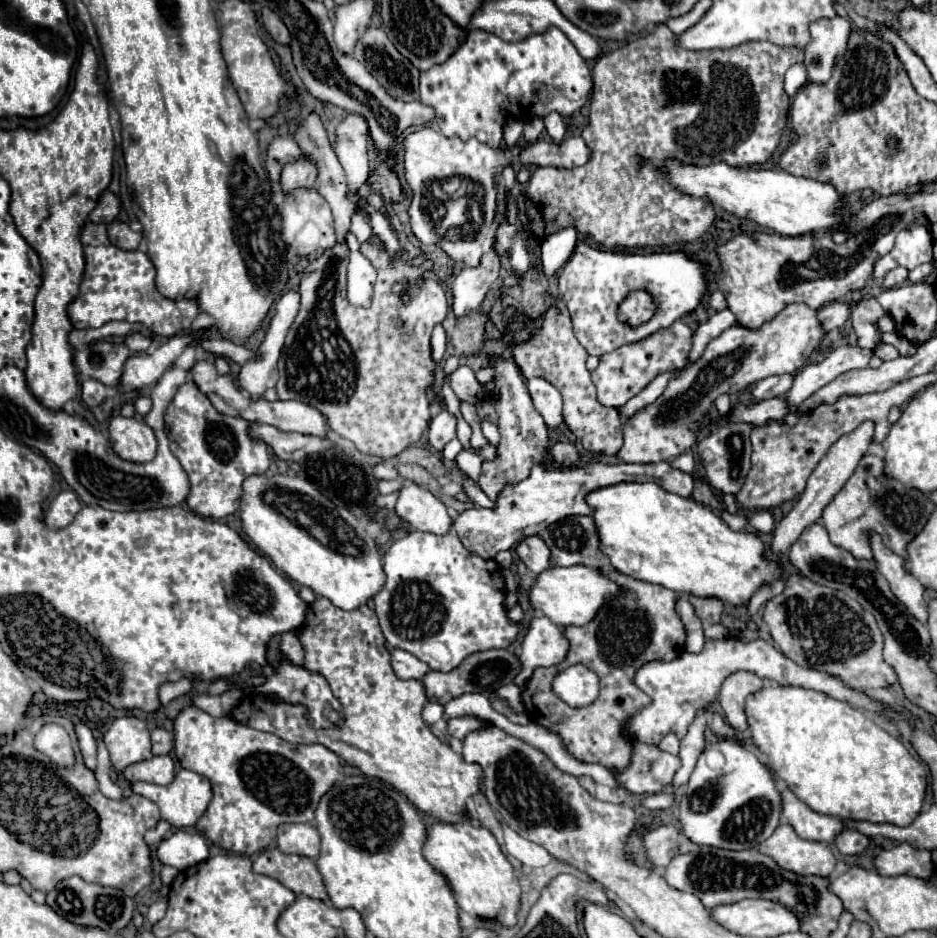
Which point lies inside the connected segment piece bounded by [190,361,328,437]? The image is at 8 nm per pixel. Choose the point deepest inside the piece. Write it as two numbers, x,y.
223,391

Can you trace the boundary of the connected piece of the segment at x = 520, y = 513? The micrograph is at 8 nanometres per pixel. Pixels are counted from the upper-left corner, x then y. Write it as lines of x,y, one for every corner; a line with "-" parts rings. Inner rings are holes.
666,461
662,463
648,463
648,465
628,465
628,463
618,463
618,465
604,465
604,463
592,463
586,467
564,467
564,469
542,469
540,465
532,469
530,477
506,485
498,499
494,501
492,509
486,507
470,507
462,513
458,513
452,519
452,531
458,533
458,539
462,545
482,557
482,559
494,559
498,551
502,549
512,549
518,539
524,535
538,535
544,531
548,525
552,525
558,519
570,517
570,515
590,515
590,507
586,505
586,493
598,489
598,487
608,487
614,483
622,481
634,481
634,483
656,483
662,489
676,493
680,497
690,497
694,481
692,475
686,475
678,469
672,469

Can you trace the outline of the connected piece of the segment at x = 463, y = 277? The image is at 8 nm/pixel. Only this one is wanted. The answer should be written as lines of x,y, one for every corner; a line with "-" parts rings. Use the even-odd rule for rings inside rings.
492,249
482,255
478,267
466,267
460,271
460,275
452,283
452,295
454,295
454,315
466,315
472,309
478,309
490,291
492,283
496,281
500,273
500,255

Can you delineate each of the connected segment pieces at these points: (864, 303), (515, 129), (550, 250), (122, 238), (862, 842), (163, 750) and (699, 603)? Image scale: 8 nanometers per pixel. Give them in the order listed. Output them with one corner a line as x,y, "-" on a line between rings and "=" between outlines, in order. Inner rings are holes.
866,295
860,301
856,301
850,319
852,319
852,327
858,335
858,345
860,347
874,349
874,341
878,337
876,321
884,315
888,315
888,313
880,307
880,303
876,301
874,295
=
508,119
506,121
506,127
504,127
504,141
512,147
512,145
516,145
518,141
520,141
520,137
522,137
522,121
520,119
=
570,227
570,229
564,229
560,233
546,237
540,243
540,263
542,263
542,271
548,279
556,271
560,271
560,267
570,259
572,251
576,247
576,241
578,241
578,233
=
112,221
108,223
108,237
110,241
120,247
120,249
126,249
126,251
132,251
138,247
138,243
142,241
142,233
136,233
128,227
128,223
122,223
122,221
=
844,829
844,831
840,831
840,833
834,837
834,841
832,841
832,845
834,845
842,855
862,853
862,851
868,847
868,843
870,843
870,839
868,839
866,835
862,835
862,833
858,833
858,831
854,831
854,829
=
154,729
152,731
152,753
154,755
170,755
174,747
174,739
172,733
168,733
166,729
=
690,595
688,601
696,607
696,615
706,623
720,623
722,615
722,601
716,597
694,597

